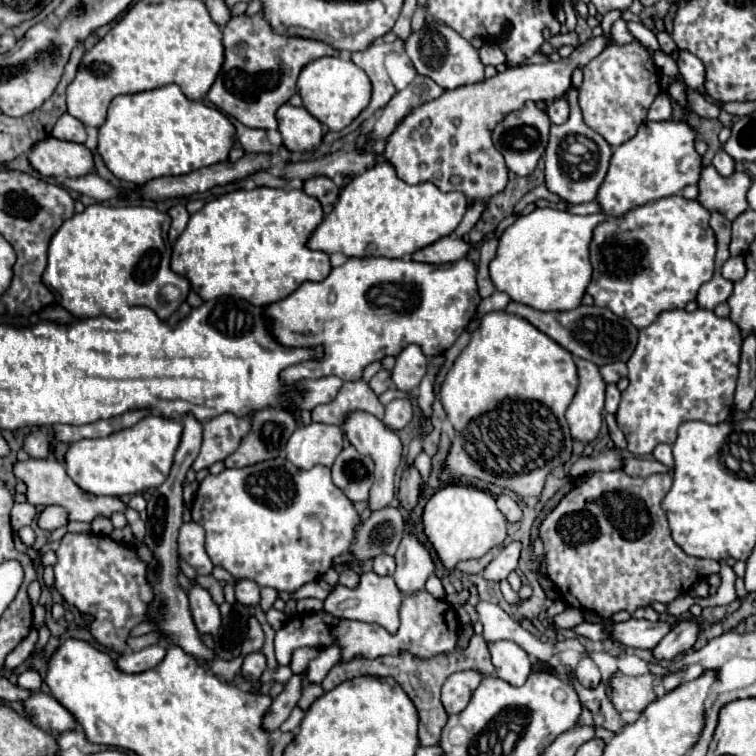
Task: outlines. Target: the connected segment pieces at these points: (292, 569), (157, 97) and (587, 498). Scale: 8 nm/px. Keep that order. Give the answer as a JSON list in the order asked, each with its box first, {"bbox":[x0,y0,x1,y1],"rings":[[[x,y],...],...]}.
[{"bbox":[192,457,360,593],"rings":[[[276,457],[276,459],[268,459],[268,461],[250,465],[250,467],[244,467],[244,469],[224,469],[218,475],[208,475],[200,483],[200,489],[198,489],[196,497],[194,497],[194,503],[192,503],[192,519],[206,531],[206,553],[212,559],[214,565],[230,571],[236,579],[252,579],[260,587],[272,587],[276,591],[288,591],[288,593],[300,589],[302,585],[306,585],[306,583],[310,583],[314,579],[320,579],[332,567],[332,559],[336,559],[336,557],[340,557],[342,553],[348,551],[350,543],[354,541],[354,527],[360,523],[360,515],[354,509],[352,501],[332,483],[330,469],[328,467],[316,465],[310,471],[302,471],[296,465],[292,465],[286,457],[282,457],[282,459]]]},{"bbox":[98,85,236,185],"rings":[[[164,85],[112,99],[106,123],[98,129],[98,153],[122,181],[144,185],[158,177],[186,175],[228,159],[236,129],[216,107],[190,101],[178,85]]]},{"bbox":[540,471,720,619],"rings":[[[624,471],[592,473],[586,481],[574,487],[564,499],[550,511],[540,525],[540,539],[546,553],[546,575],[554,581],[560,597],[568,607],[588,609],[604,619],[610,619],[618,611],[634,613],[652,601],[670,603],[678,595],[712,573],[720,571],[720,563],[714,559],[698,559],[686,555],[672,539],[666,513],[662,511],[662,499],[672,487],[668,473],[650,477],[630,477]]]}]

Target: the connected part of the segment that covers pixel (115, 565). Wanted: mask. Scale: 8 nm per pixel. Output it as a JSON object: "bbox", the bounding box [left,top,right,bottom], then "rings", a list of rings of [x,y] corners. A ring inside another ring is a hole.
{"bbox":[54,533,152,653],"rings":[[[66,533],[60,541],[60,547],[56,549],[56,565],[54,565],[54,585],[66,599],[66,603],[78,607],[80,613],[94,615],[94,621],[90,625],[92,635],[106,645],[110,651],[124,653],[126,639],[130,635],[130,629],[142,621],[146,621],[146,605],[152,601],[152,589],[148,589],[146,581],[146,565],[138,559],[136,551],[132,547],[126,547],[122,543],[112,541],[110,537],[100,537],[94,533]]]}

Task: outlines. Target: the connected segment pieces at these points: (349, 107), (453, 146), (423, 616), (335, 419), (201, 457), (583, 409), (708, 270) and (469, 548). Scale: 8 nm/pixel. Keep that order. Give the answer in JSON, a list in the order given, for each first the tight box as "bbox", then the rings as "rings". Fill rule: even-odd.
[{"bbox":[298,57,372,131],"rings":[[[322,57],[310,61],[298,77],[298,93],[304,101],[304,107],[330,131],[342,131],[348,127],[362,109],[368,107],[372,85],[368,75],[354,65],[350,59],[342,57]]]},{"bbox":[384,35,612,199],"rings":[[[600,35],[592,37],[586,43],[574,47],[570,57],[562,57],[560,61],[552,63],[540,63],[540,65],[524,65],[524,67],[510,67],[504,73],[498,73],[496,77],[490,77],[484,81],[484,85],[466,85],[454,91],[446,91],[440,95],[436,101],[424,103],[420,109],[414,109],[410,115],[402,119],[402,123],[396,127],[392,137],[388,137],[388,145],[384,151],[384,159],[390,161],[396,167],[396,173],[400,179],[406,183],[424,183],[432,181],[444,191],[462,191],[468,199],[484,199],[492,197],[492,193],[500,193],[504,185],[508,183],[508,169],[504,165],[504,157],[494,149],[492,145],[492,129],[500,117],[514,109],[522,109],[526,101],[554,101],[558,97],[564,97],[566,91],[570,89],[570,77],[574,69],[586,67],[594,57],[598,57],[608,45],[612,43],[610,35]]]},{"bbox":[274,591,458,665],"rings":[[[420,591],[416,595],[404,597],[400,605],[400,629],[396,635],[390,635],[384,627],[376,623],[360,623],[350,619],[338,619],[328,611],[318,611],[310,615],[296,615],[288,619],[282,629],[276,631],[274,649],[278,657],[278,665],[290,665],[292,653],[298,647],[316,647],[326,649],[330,645],[338,645],[340,661],[352,661],[354,657],[362,655],[366,659],[376,659],[382,655],[402,655],[412,653],[418,659],[430,659],[434,655],[452,653],[458,643],[458,617],[450,603],[444,599],[434,599],[428,591]]]},{"bbox":[312,379,384,427],"rings":[[[364,379],[346,381],[340,387],[334,401],[316,405],[312,409],[312,421],[340,427],[344,419],[354,411],[366,411],[378,419],[384,419],[384,405],[378,401],[376,393],[370,389],[370,385]]]},{"bbox":[192,413,252,471],"rings":[[[224,413],[224,417],[216,417],[202,425],[202,447],[192,463],[194,471],[208,469],[216,461],[224,461],[224,457],[236,451],[240,445],[240,437],[248,433],[252,417],[232,417],[232,413]]]},{"bbox":[566,357,604,443],"rings":[[[576,357],[580,385],[578,391],[566,411],[566,421],[570,425],[570,433],[574,439],[582,443],[590,443],[596,439],[602,427],[602,411],[604,411],[604,379],[594,363]]]},{"bbox":[588,195,716,329],"rings":[[[672,195],[648,203],[644,207],[632,209],[624,219],[608,219],[600,223],[594,231],[594,239],[590,243],[590,259],[594,267],[592,283],[588,285],[588,293],[594,297],[598,307],[606,307],[618,317],[632,321],[638,329],[648,327],[662,311],[668,309],[684,309],[688,301],[694,301],[698,289],[708,283],[714,275],[714,255],[716,255],[716,235],[708,225],[710,211],[706,211],[698,201],[688,201],[682,195]],[[620,225],[644,225],[640,233],[632,239],[624,239],[626,243],[618,243]]]},{"bbox":[424,485,508,592],"rings":[[[444,485],[426,503],[424,533],[430,539],[440,561],[448,567],[451,584],[460,592],[463,589],[462,575],[456,573],[456,563],[466,559],[478,559],[486,555],[492,547],[504,543],[508,537],[508,519],[498,509],[492,493],[470,485]]]}]

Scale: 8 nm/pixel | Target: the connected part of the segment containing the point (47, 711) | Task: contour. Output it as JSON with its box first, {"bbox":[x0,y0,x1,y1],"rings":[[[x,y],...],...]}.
{"bbox":[24,691,78,733],"rings":[[[44,691],[32,693],[24,701],[24,709],[26,709],[28,717],[32,719],[32,723],[42,727],[44,731],[54,729],[58,733],[64,733],[64,731],[78,727],[76,719],[68,713],[68,709],[64,709],[52,695],[48,695]]]}

